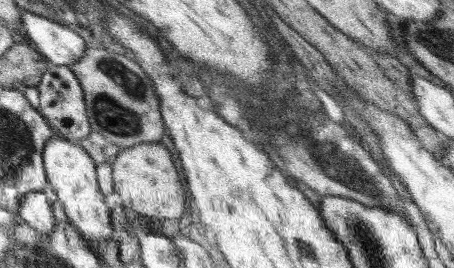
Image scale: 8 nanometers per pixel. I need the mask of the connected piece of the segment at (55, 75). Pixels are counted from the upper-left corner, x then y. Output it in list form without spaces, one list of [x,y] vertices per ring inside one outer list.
[[[46,60],[46,73],[42,75],[41,81],[36,85],[40,93],[40,104],[38,112],[47,120],[51,128],[60,138],[79,141],[88,137],[92,132],[86,114],[84,93],[77,79],[77,76],[66,65],[55,65],[52,61]]]

